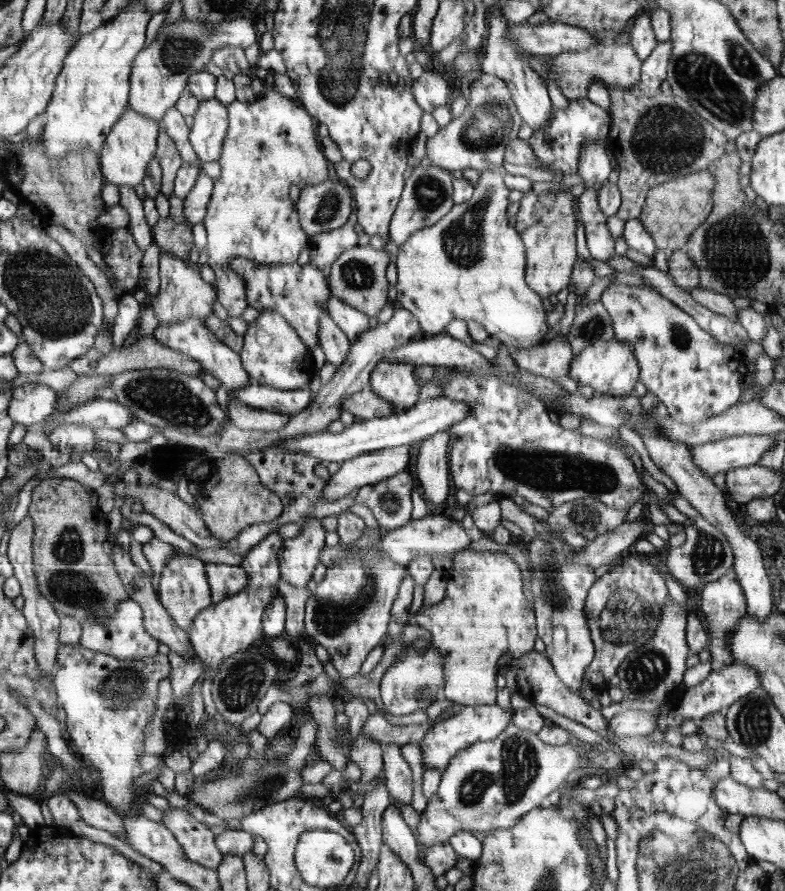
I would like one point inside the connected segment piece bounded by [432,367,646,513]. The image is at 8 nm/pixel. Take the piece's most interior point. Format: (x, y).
(513, 444)

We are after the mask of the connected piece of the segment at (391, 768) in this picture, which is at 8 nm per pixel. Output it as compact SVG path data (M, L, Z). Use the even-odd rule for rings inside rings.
M388 745L383 752L385 786L399 803L411 804L413 772L402 758L400 745Z

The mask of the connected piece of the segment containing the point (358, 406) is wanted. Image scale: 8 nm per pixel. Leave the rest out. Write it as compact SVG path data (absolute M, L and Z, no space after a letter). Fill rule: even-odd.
M367 387L344 400L340 407L340 414L350 412L352 416L368 421L374 418L391 417L392 407L384 397Z

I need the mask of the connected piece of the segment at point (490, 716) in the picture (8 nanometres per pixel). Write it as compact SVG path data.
M497 703L491 705L463 706L457 709L457 712L444 719L442 722L432 726L418 744L422 750L422 764L424 767L432 767L444 772L451 760L467 748L473 747L480 742L494 740L502 732L507 730L511 723L513 712L501 708Z

